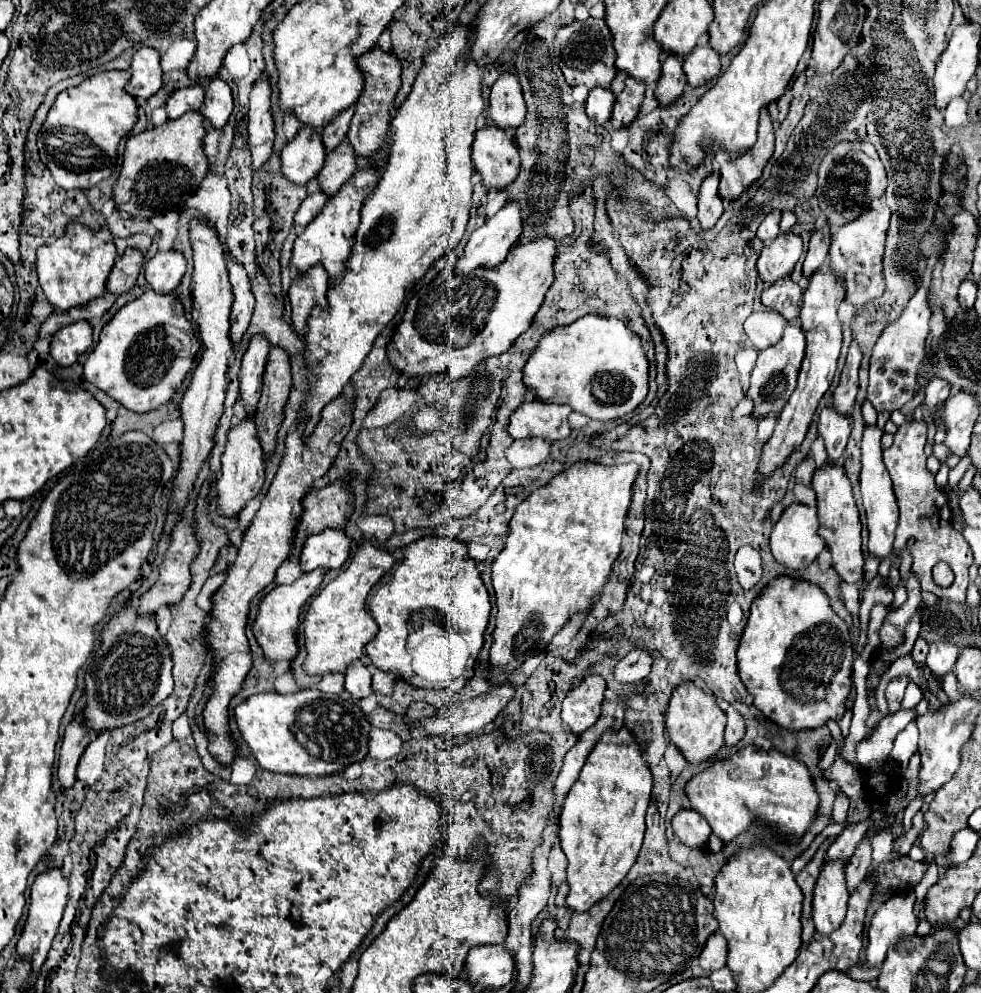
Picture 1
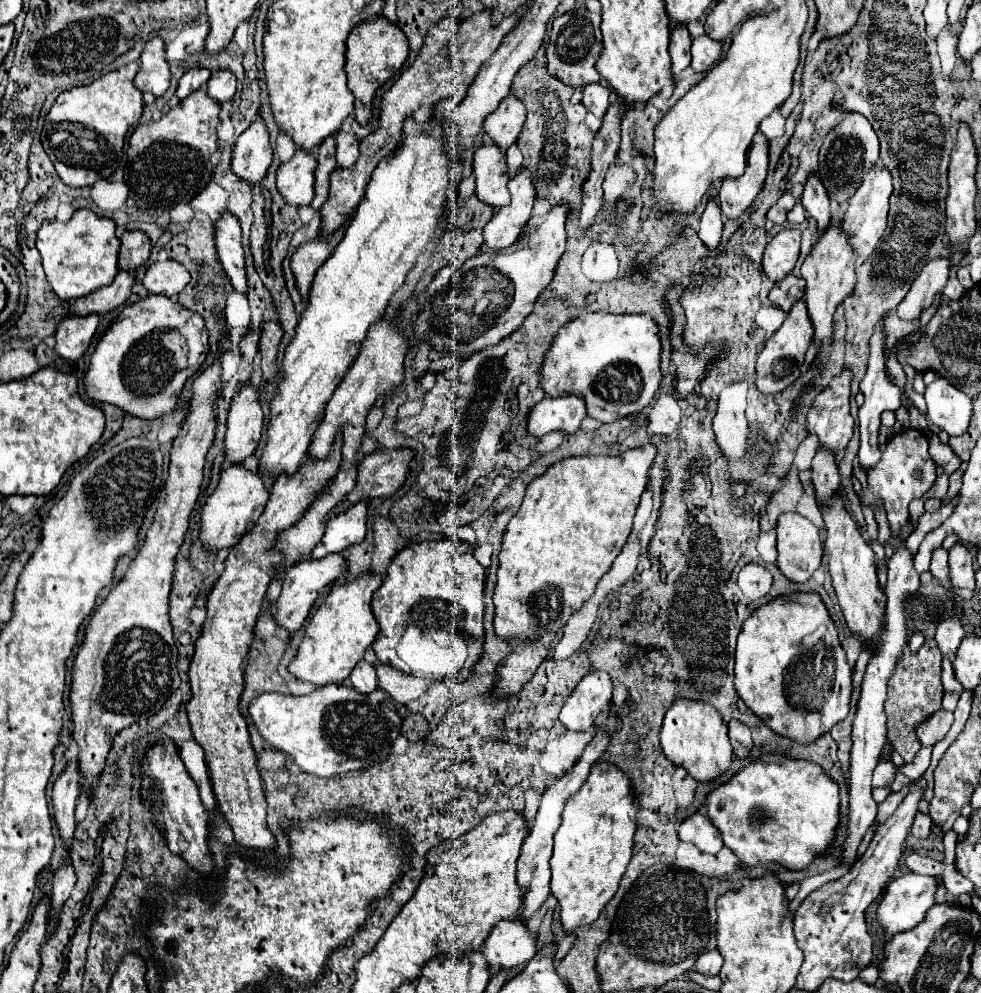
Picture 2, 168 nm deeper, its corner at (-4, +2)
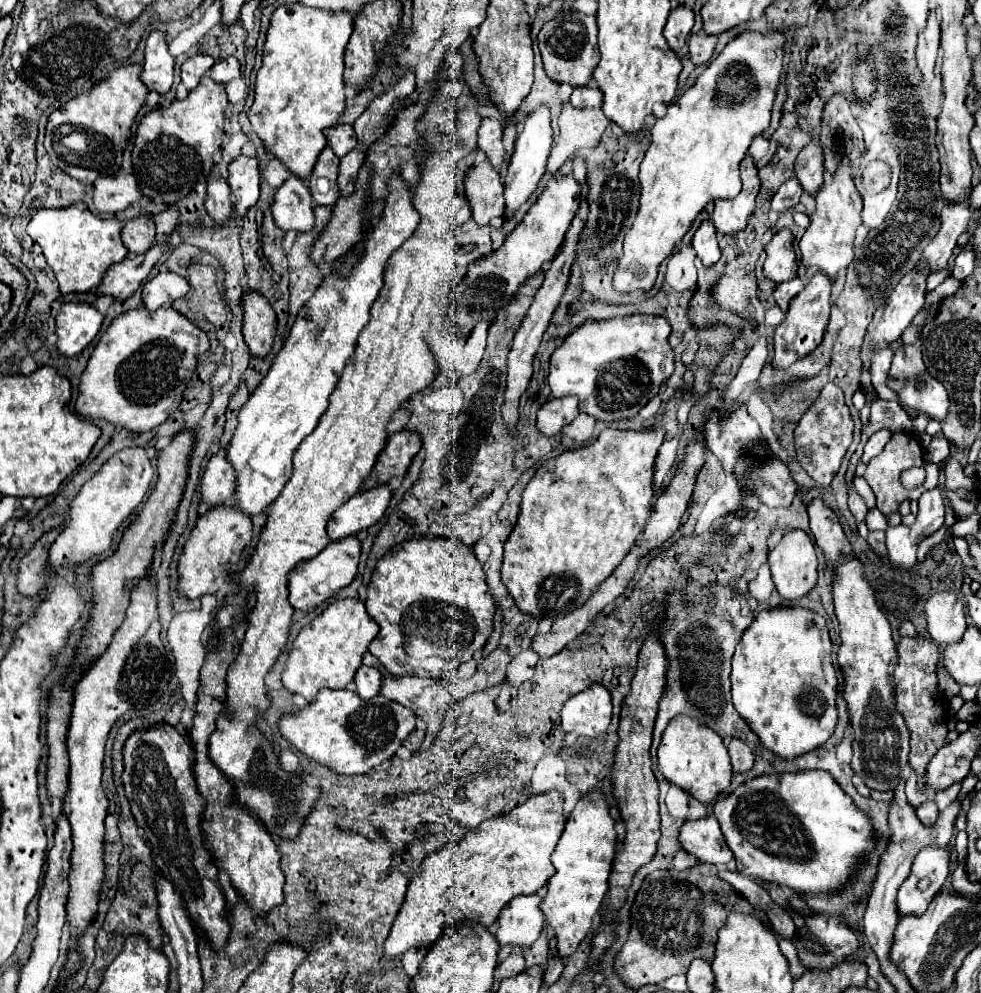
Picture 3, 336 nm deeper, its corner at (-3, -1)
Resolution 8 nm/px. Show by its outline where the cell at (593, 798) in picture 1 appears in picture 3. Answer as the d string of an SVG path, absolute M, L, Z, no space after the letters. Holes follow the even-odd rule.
M598 787L590 789L568 815L562 837L552 853L556 873L550 877L548 893L540 903L548 925L556 931L558 953L564 959L576 951L580 941L592 929L594 919L600 915L604 895L610 889L608 879L612 873L612 861L616 857L616 845L616 819L610 815L606 795Z

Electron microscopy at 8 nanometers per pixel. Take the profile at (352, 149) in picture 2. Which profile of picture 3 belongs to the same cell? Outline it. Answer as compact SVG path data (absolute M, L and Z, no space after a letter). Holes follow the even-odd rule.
M338 123L330 129L326 129L326 139L328 139L328 147L342 159L344 155L348 155L354 147L356 147L356 135L352 125L344 125Z

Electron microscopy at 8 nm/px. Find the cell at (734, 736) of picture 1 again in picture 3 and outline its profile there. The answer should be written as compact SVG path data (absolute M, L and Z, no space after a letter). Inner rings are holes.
M732 737L730 743L728 743L728 753L730 753L732 767L734 767L736 773L746 773L754 763L754 755L752 755L750 747L742 739Z

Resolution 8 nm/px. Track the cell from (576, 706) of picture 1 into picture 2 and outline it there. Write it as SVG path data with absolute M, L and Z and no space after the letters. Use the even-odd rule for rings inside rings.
M607 672L587 674L561 708L559 720L567 730L587 730L595 724L595 718L611 702L611 676Z

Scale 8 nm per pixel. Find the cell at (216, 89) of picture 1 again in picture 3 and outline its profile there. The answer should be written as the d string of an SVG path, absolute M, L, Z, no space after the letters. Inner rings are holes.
M232 57L216 61L214 67L210 69L210 77L212 77L212 81L216 81L220 85L226 85L232 79L240 77L240 63L236 59L232 59Z

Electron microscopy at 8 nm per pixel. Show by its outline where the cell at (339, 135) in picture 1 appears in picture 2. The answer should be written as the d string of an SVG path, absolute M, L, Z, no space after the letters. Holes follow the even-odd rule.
M329 136L319 146L319 156L317 156L317 168L315 168L315 200L311 202L311 206L315 210L319 210L323 206L323 202L327 200L327 194L329 194L329 174L335 168L337 168L337 160L335 160L335 138Z

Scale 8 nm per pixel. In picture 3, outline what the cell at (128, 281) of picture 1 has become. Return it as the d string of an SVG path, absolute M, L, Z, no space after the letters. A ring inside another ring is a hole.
M136 217L128 221L122 229L122 241L132 255L140 255L148 251L152 243L156 243L154 237L156 231L154 231L154 221L150 217Z

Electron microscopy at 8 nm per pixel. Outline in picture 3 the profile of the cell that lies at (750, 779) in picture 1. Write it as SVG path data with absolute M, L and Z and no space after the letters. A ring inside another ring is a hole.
M796 771L780 775L760 775L740 785L736 791L714 803L714 817L686 821L680 829L680 845L702 863L726 865L732 859L738 863L742 875L760 877L778 885L786 885L796 893L826 893L844 885L856 863L872 849L870 839L874 829L870 819L854 807L852 799L826 771Z

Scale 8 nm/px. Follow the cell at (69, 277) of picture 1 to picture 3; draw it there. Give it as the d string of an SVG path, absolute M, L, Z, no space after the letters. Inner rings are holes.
M74 203L66 209L40 209L28 223L26 231L42 247L62 295L96 289L106 269L128 255L120 239L122 223L118 219L100 219L92 215L84 203Z

